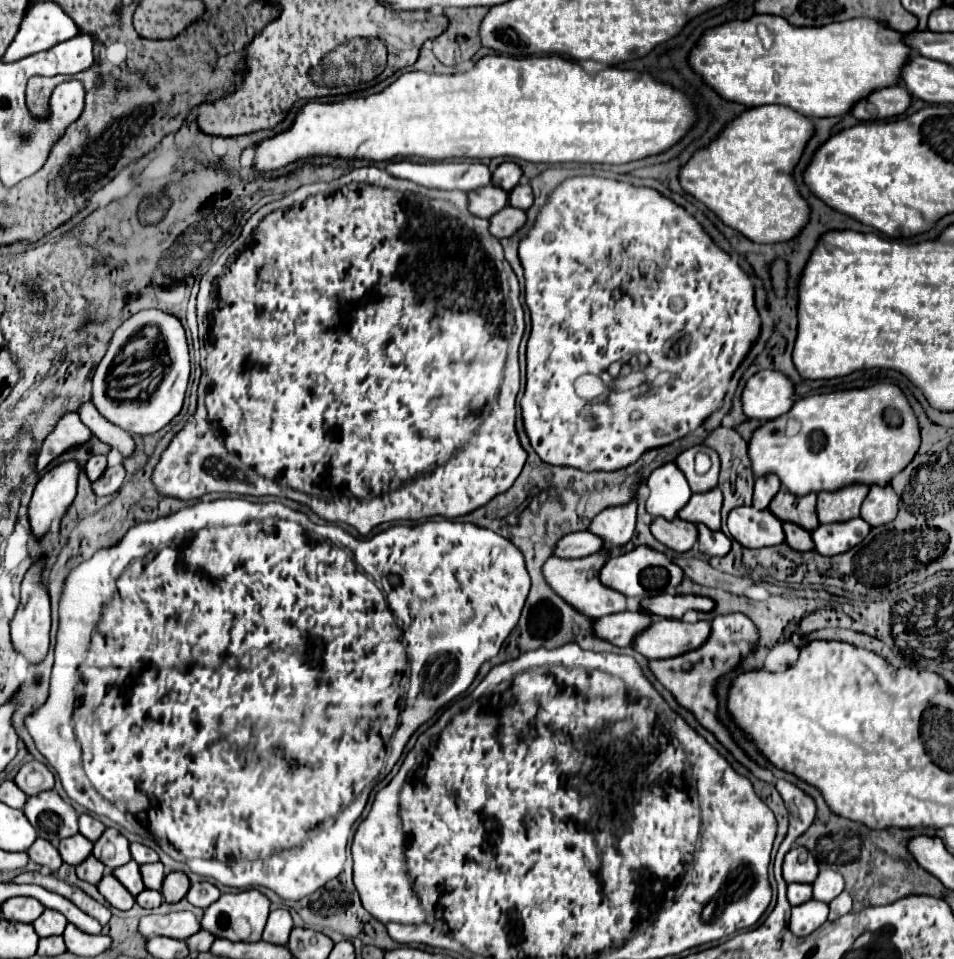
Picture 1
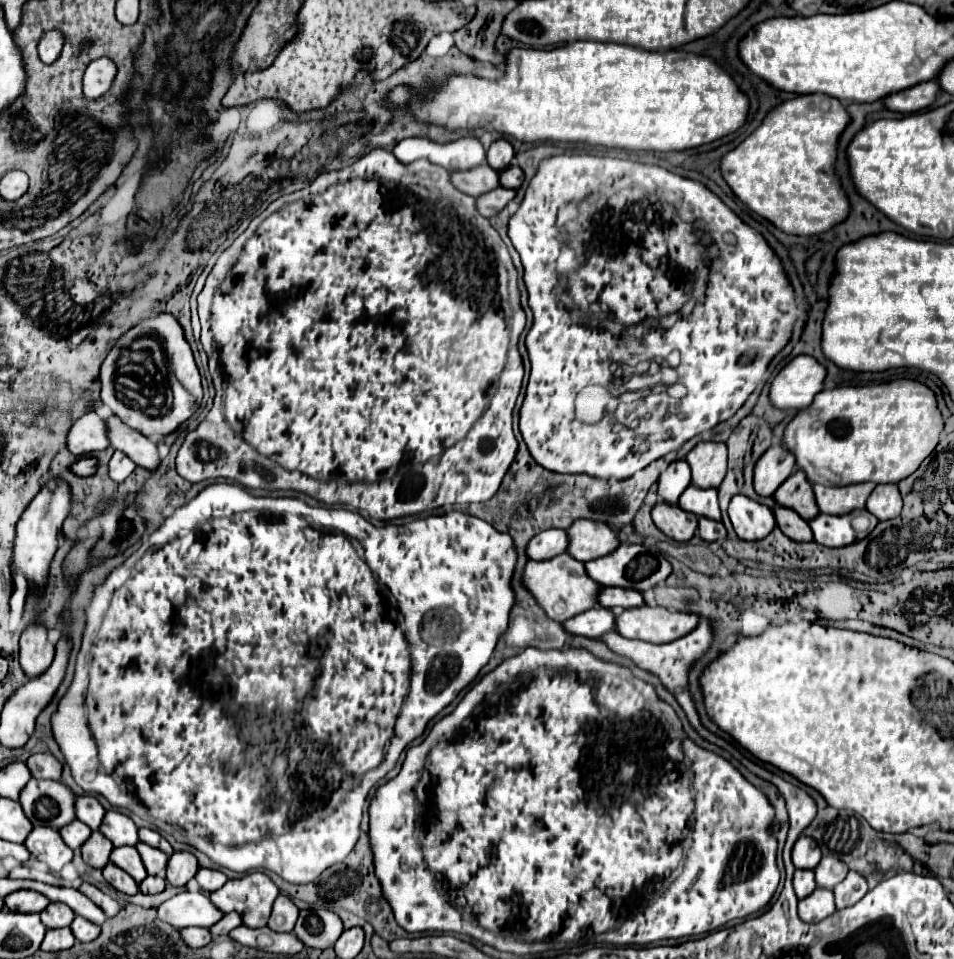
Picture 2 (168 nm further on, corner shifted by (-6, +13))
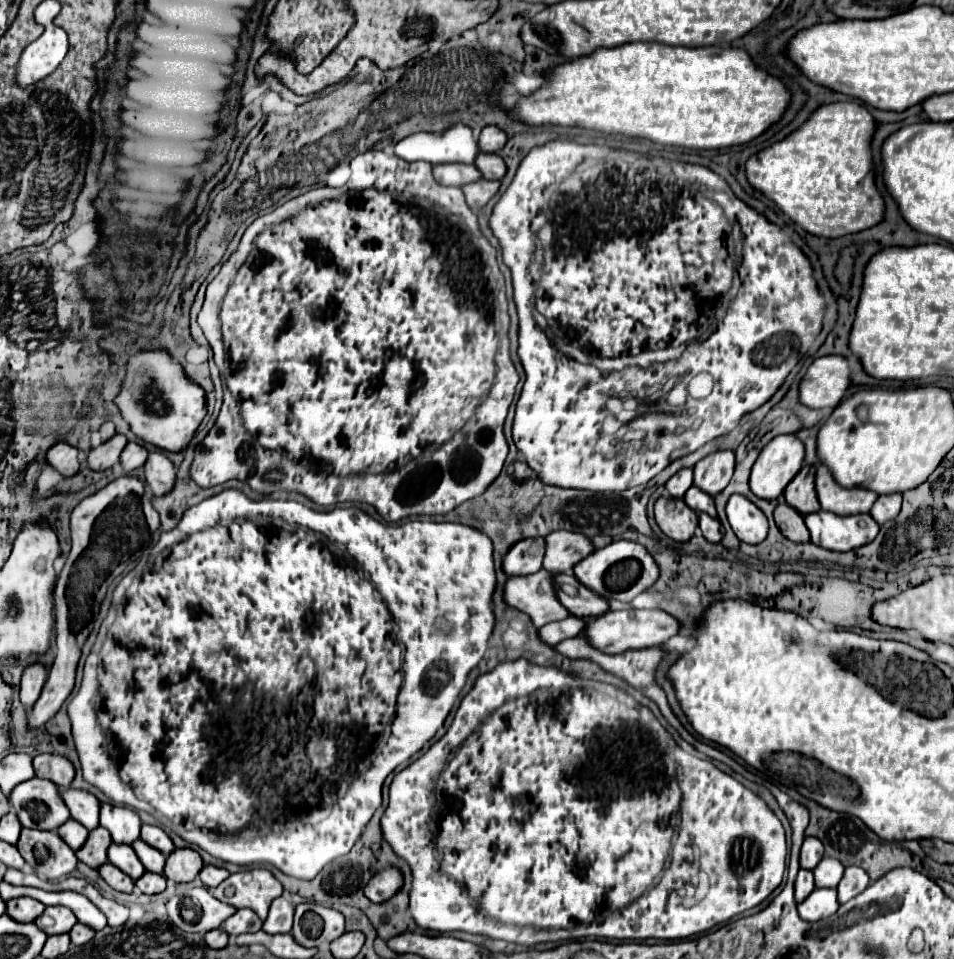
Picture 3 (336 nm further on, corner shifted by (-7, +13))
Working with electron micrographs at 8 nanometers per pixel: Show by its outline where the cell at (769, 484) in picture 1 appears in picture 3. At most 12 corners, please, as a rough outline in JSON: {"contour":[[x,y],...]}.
{"contour":[[778,435],[760,451],[750,489],[778,499],[800,471],[804,443]]}

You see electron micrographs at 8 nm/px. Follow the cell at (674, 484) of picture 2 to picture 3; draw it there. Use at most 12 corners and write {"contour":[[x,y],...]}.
{"contour":[[680,469],[666,483],[672,497],[692,487],[692,469]]}

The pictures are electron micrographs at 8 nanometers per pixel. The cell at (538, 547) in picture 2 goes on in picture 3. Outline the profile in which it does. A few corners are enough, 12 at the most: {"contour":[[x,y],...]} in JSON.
{"contour":[[542,537],[516,543],[504,557],[508,577],[542,569]]}

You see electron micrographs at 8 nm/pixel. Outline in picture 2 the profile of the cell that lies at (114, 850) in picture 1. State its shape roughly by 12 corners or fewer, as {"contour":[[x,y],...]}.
{"contour":[[107,811],[99,831],[113,847],[137,845],[137,825]]}

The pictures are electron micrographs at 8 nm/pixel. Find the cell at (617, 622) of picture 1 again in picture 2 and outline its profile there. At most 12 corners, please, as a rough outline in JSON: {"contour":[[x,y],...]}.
{"contour":[[589,609],[563,627],[569,633],[601,637],[615,631],[615,613]]}

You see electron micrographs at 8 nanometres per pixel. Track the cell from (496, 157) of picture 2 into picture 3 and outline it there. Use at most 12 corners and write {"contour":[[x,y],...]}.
{"contour":[[488,125],[480,133],[478,147],[498,153],[508,137],[500,127]]}

